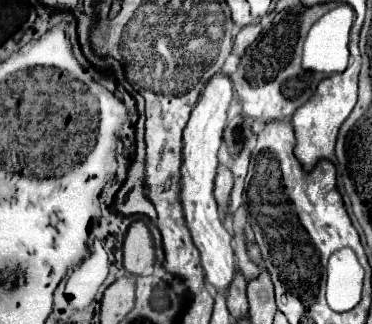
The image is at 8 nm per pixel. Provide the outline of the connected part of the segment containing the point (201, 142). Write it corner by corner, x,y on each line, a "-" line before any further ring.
218,72
210,78
204,86
190,120
184,128
184,148
182,148
182,166
180,166
180,202
186,218
186,226
192,234
194,246
200,250
202,266
206,272
206,280
220,290
226,290
234,278
236,270
236,256
232,250
232,236
224,228
216,200
212,196
214,176
218,168
218,148
222,144
222,130
226,126
226,112
232,102
232,80
228,74

